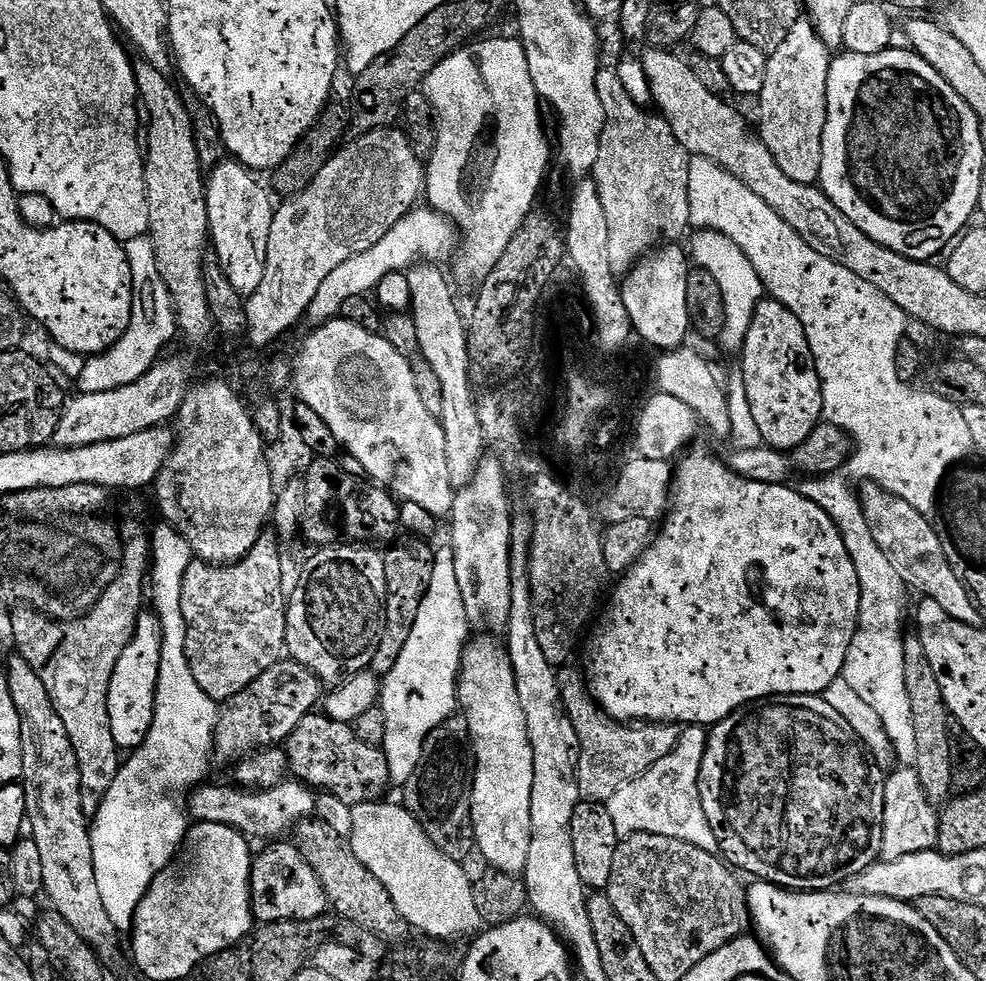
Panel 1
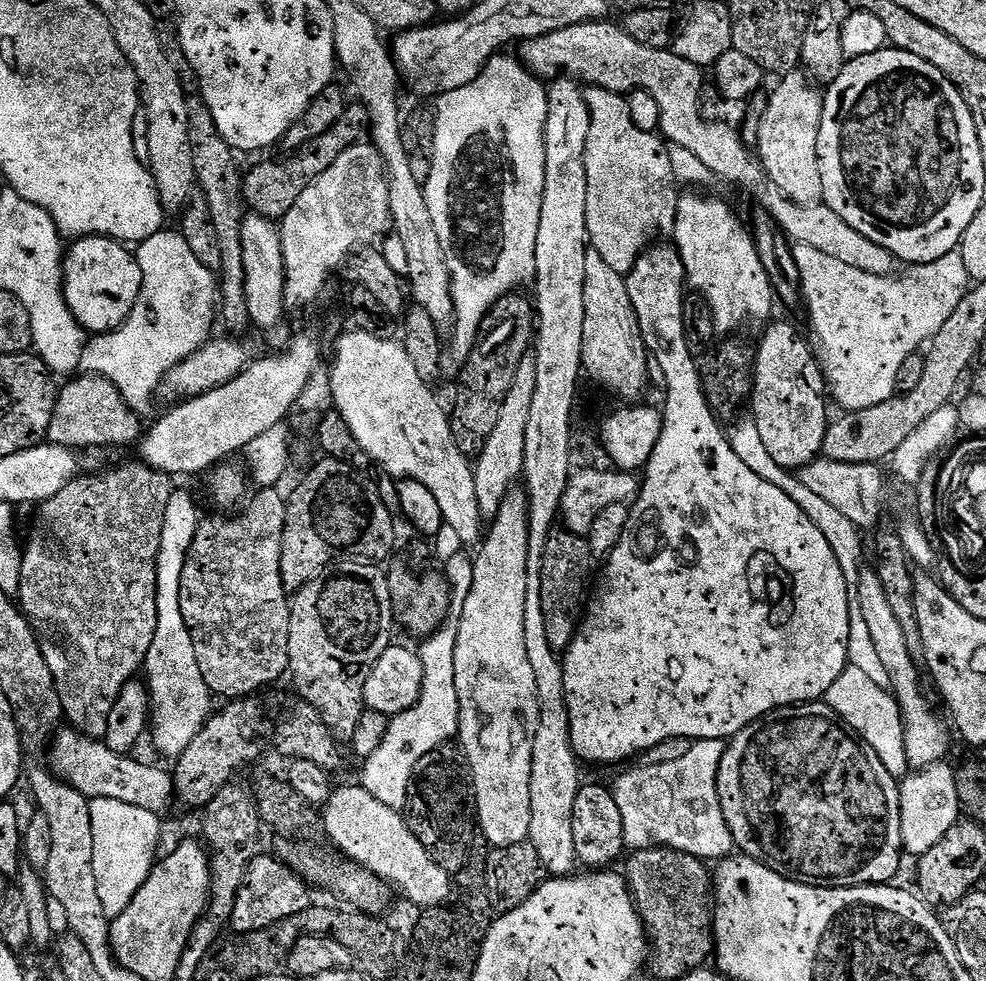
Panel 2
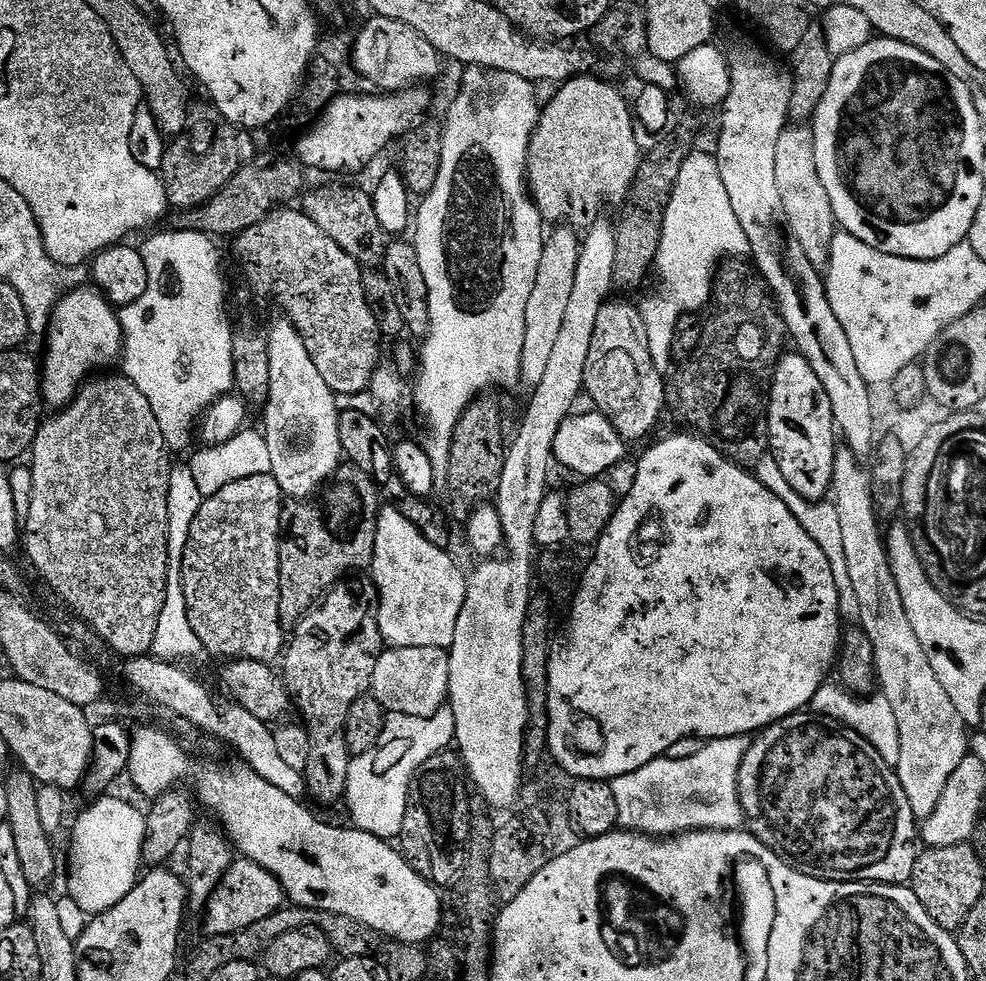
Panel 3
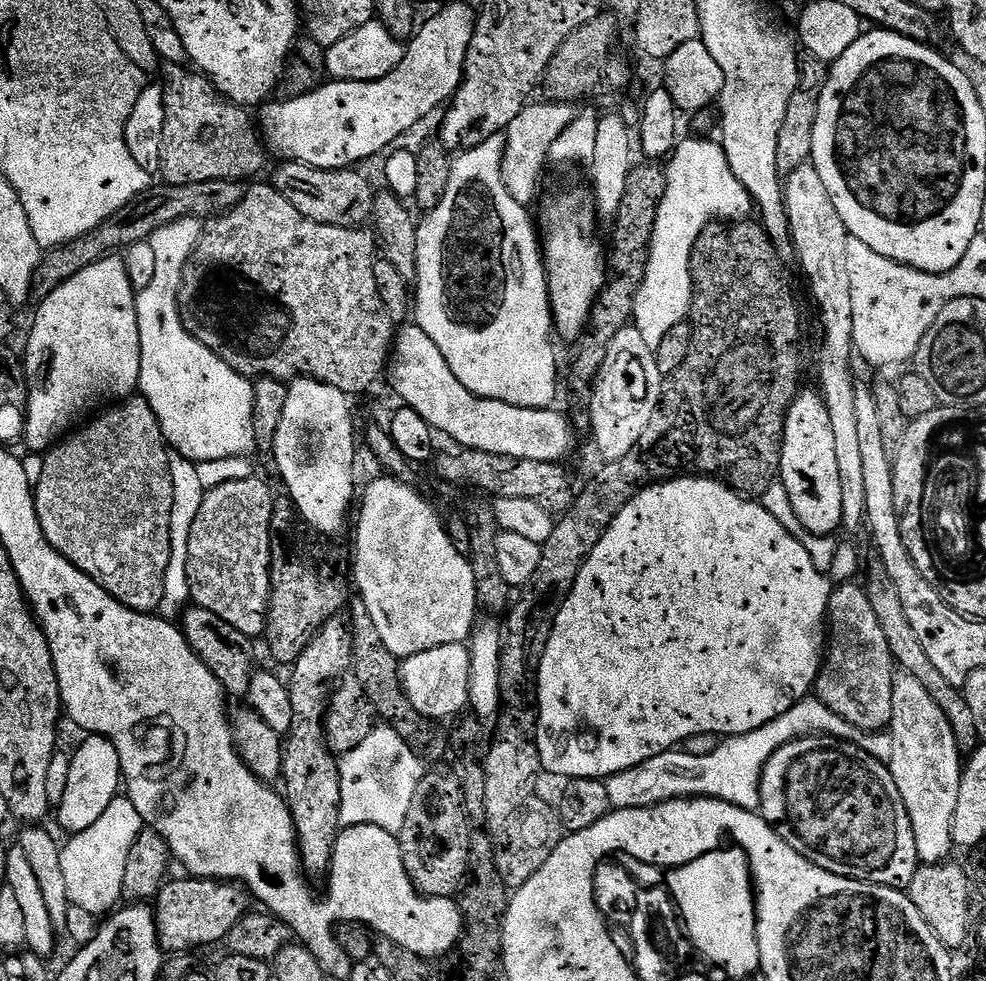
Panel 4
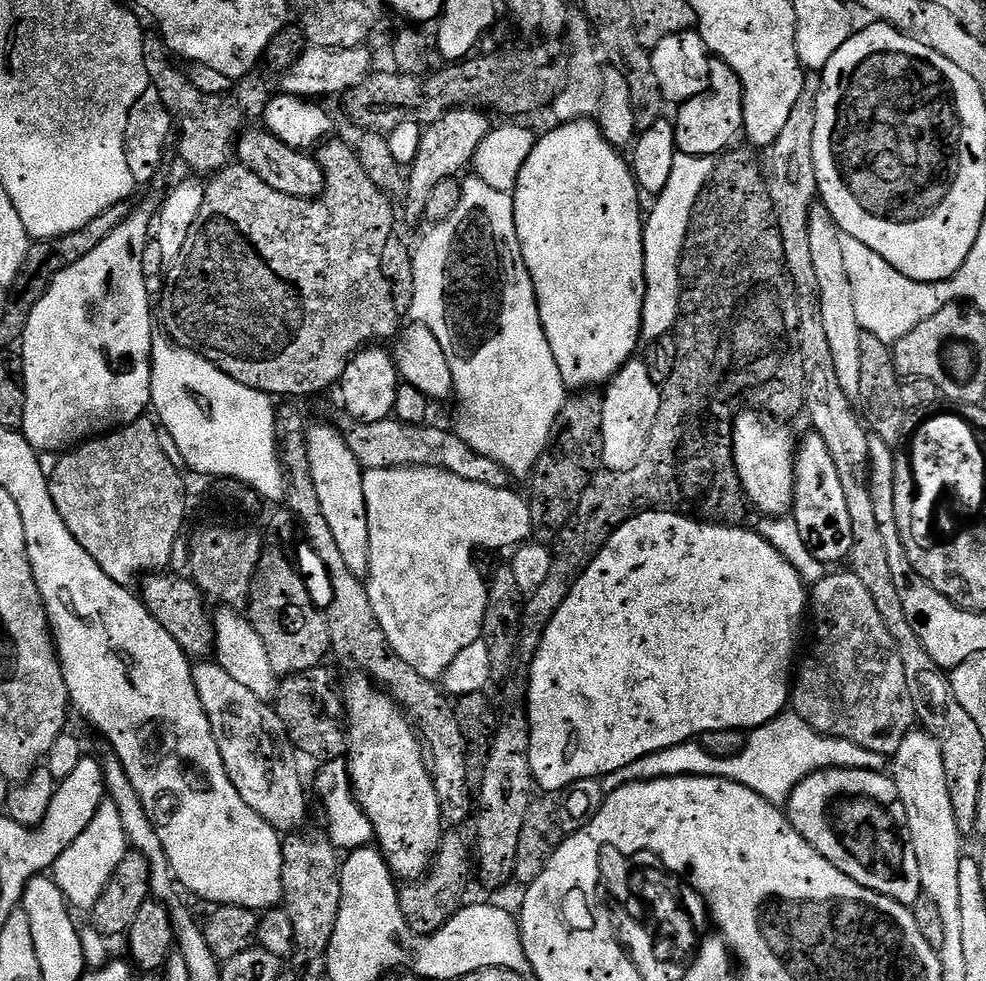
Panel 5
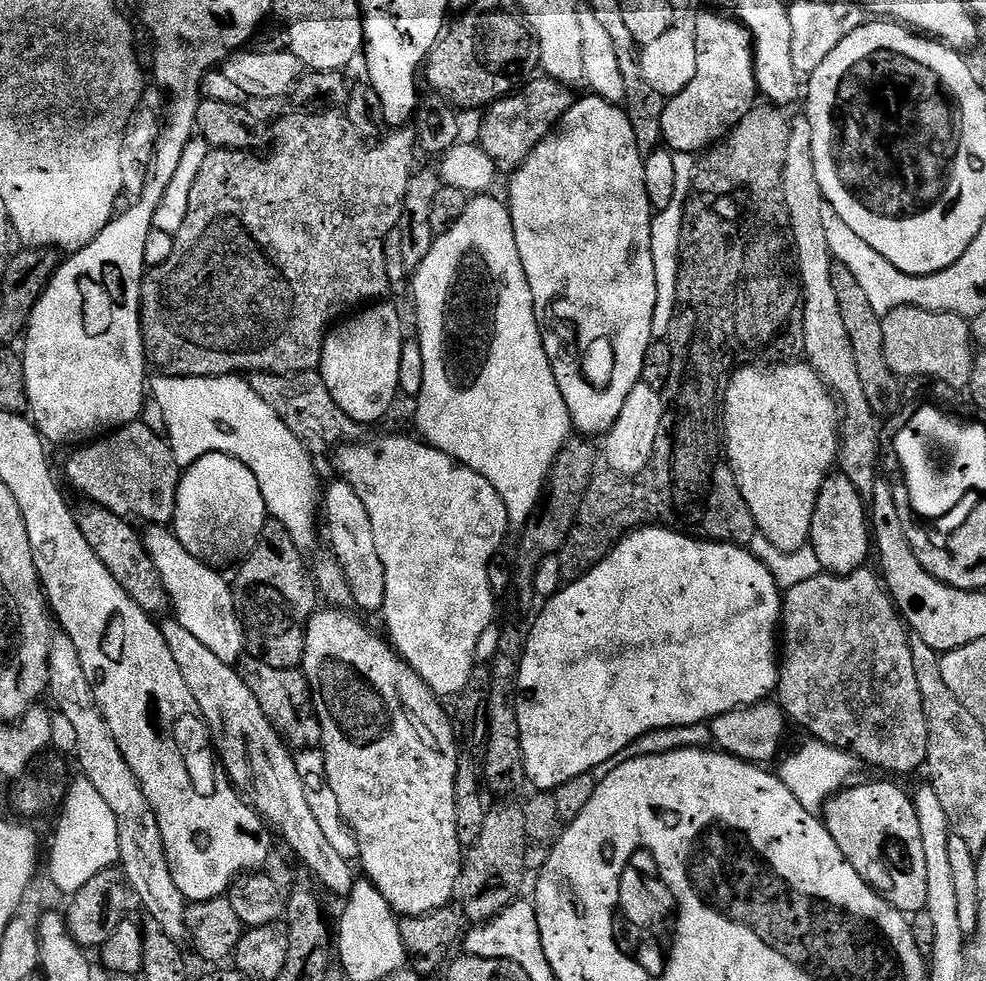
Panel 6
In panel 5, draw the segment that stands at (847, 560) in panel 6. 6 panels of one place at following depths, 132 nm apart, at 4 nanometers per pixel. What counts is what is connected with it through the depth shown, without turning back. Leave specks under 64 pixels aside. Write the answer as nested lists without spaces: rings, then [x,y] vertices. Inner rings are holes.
[[[814,430],[809,431],[809,436],[798,444],[795,498],[790,516],[795,520],[806,548],[818,558],[818,562],[836,566],[833,564],[839,560],[847,561],[850,546],[854,546],[854,529],[850,526],[846,493],[842,490],[842,481],[838,479],[834,458],[830,458],[830,449]]]

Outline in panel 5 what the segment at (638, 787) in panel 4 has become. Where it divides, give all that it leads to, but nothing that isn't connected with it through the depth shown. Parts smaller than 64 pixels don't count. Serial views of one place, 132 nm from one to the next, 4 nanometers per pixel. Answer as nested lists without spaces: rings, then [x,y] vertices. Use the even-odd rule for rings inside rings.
[[[785,710],[775,716],[769,724],[751,729],[743,750],[736,756],[721,758],[711,756],[699,743],[689,742],[670,746],[661,752],[655,752],[646,758],[638,758],[630,766],[613,772],[610,777],[612,788],[621,788],[643,780],[661,780],[671,776],[721,776],[724,780],[733,780],[758,793],[762,799],[777,806],[787,805],[793,790],[812,772],[821,772],[823,768],[849,768],[850,770],[870,770],[887,773],[890,768],[889,757],[874,754],[849,740],[837,736],[823,736],[811,728],[798,714]]]

